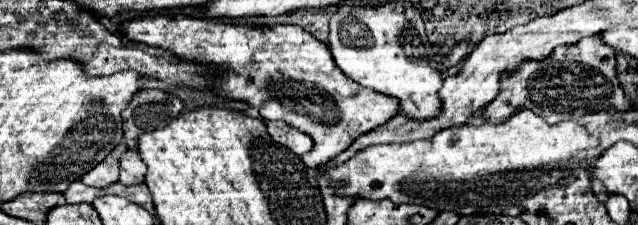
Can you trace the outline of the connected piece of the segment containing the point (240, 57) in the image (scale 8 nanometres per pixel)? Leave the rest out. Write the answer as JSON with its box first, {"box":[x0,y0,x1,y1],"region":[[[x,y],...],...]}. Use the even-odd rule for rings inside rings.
{"box":[121,17,401,167],"region":[[[145,17],[121,25],[127,41],[145,43],[169,51],[185,61],[205,61],[221,69],[213,91],[227,99],[239,99],[259,109],[267,121],[285,121],[313,139],[313,149],[301,159],[307,167],[319,167],[343,153],[357,135],[379,127],[395,117],[401,105],[345,77],[335,65],[325,43],[297,25],[247,27],[241,23],[219,23],[195,17]]]}

